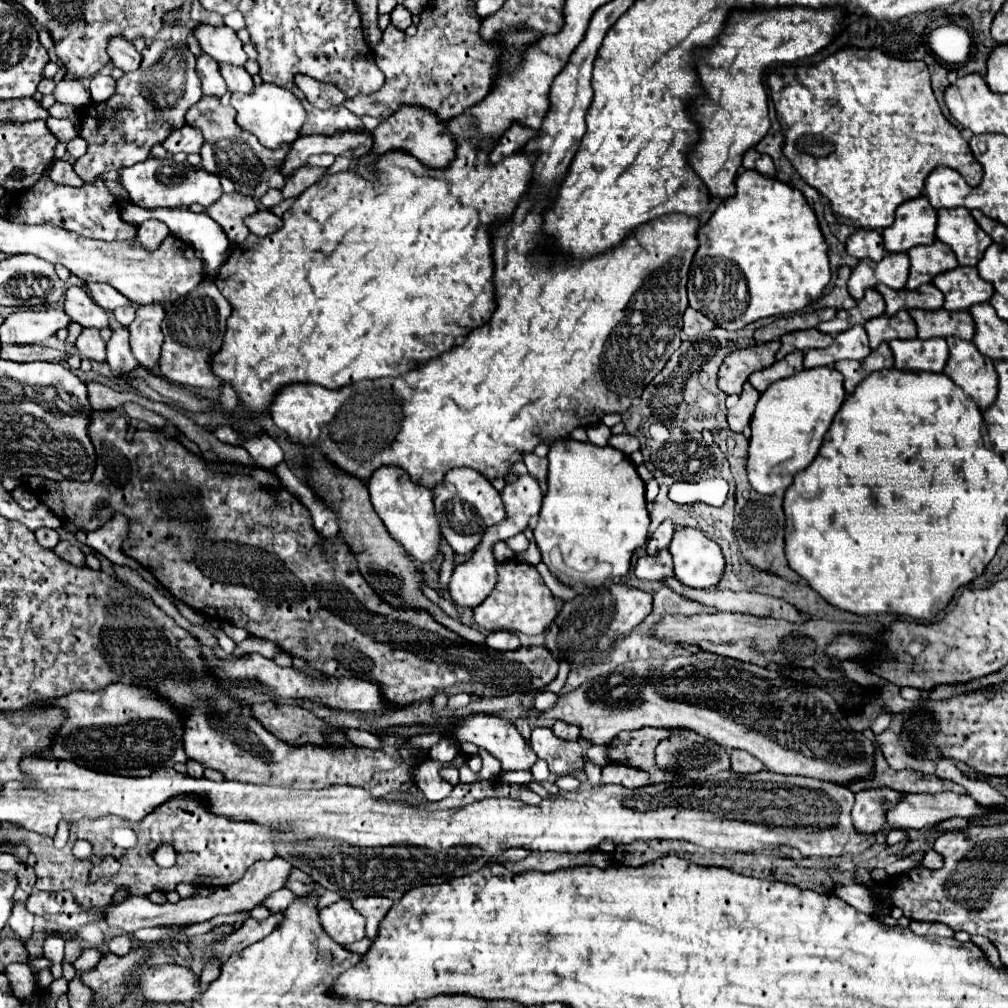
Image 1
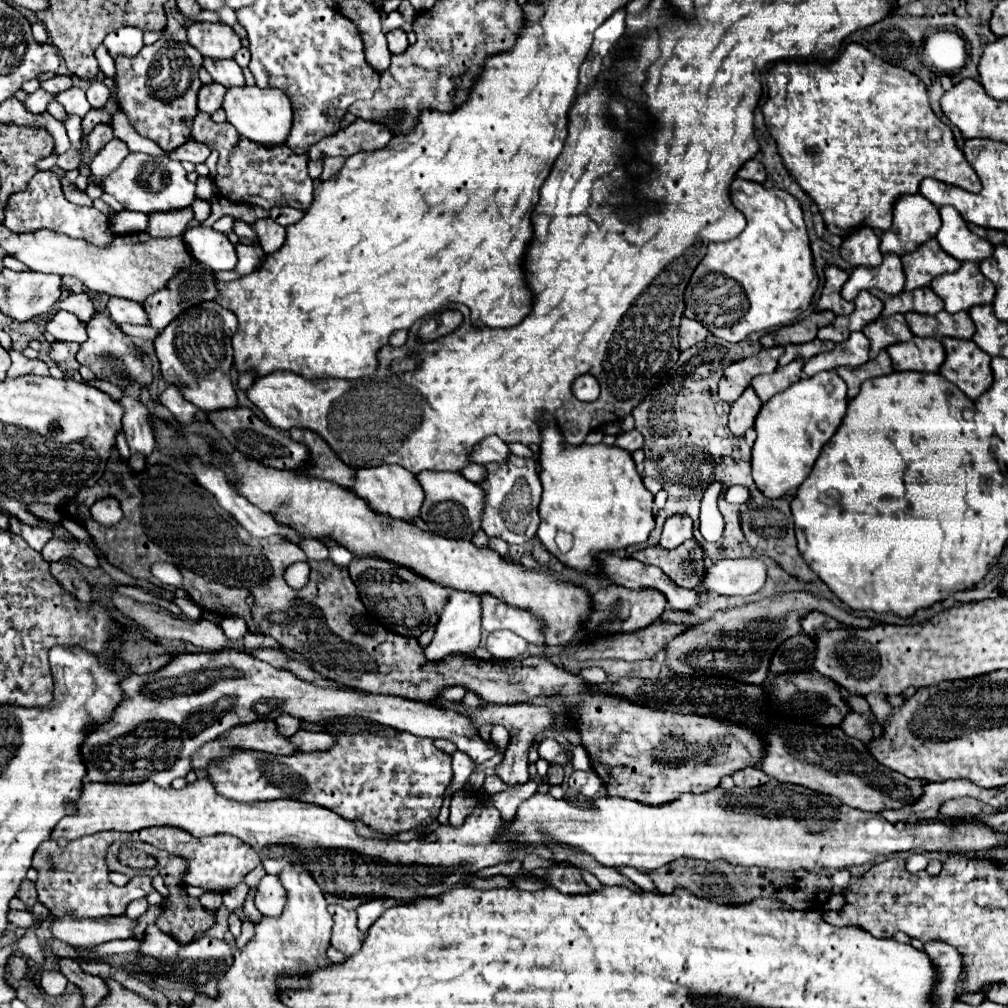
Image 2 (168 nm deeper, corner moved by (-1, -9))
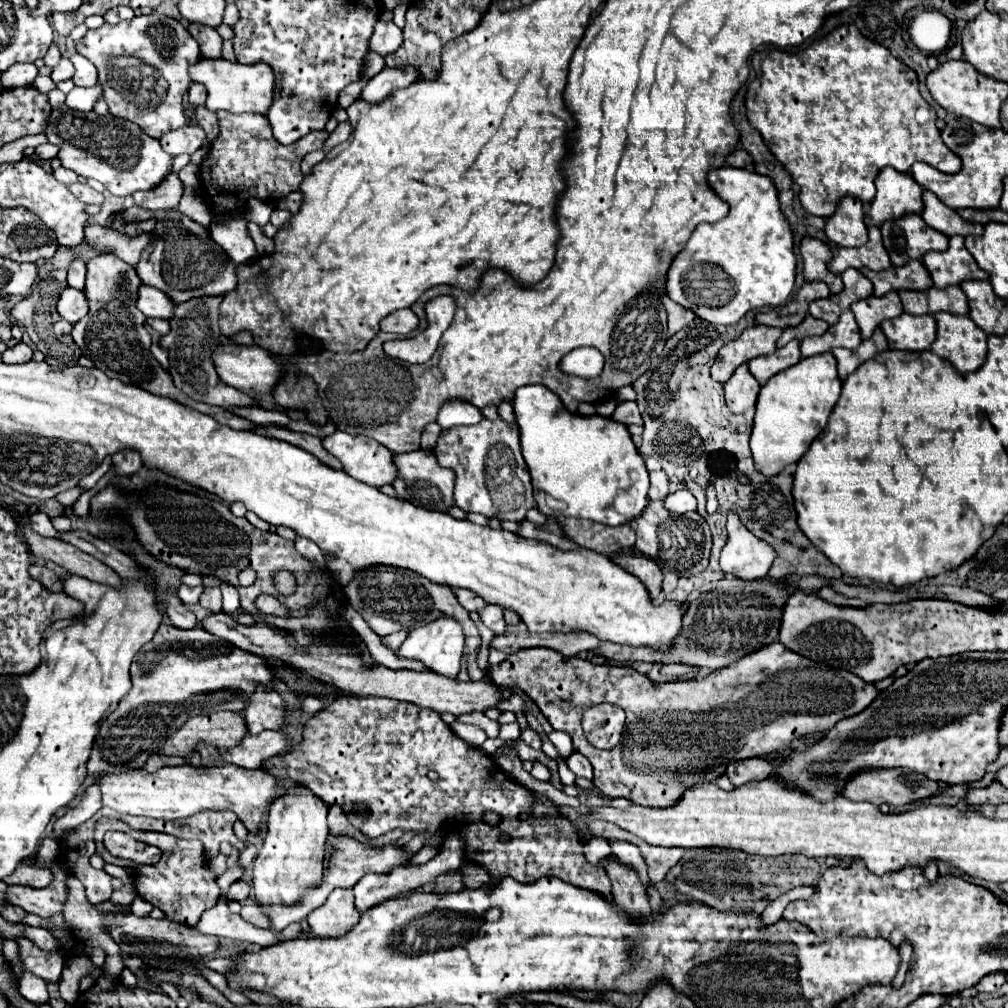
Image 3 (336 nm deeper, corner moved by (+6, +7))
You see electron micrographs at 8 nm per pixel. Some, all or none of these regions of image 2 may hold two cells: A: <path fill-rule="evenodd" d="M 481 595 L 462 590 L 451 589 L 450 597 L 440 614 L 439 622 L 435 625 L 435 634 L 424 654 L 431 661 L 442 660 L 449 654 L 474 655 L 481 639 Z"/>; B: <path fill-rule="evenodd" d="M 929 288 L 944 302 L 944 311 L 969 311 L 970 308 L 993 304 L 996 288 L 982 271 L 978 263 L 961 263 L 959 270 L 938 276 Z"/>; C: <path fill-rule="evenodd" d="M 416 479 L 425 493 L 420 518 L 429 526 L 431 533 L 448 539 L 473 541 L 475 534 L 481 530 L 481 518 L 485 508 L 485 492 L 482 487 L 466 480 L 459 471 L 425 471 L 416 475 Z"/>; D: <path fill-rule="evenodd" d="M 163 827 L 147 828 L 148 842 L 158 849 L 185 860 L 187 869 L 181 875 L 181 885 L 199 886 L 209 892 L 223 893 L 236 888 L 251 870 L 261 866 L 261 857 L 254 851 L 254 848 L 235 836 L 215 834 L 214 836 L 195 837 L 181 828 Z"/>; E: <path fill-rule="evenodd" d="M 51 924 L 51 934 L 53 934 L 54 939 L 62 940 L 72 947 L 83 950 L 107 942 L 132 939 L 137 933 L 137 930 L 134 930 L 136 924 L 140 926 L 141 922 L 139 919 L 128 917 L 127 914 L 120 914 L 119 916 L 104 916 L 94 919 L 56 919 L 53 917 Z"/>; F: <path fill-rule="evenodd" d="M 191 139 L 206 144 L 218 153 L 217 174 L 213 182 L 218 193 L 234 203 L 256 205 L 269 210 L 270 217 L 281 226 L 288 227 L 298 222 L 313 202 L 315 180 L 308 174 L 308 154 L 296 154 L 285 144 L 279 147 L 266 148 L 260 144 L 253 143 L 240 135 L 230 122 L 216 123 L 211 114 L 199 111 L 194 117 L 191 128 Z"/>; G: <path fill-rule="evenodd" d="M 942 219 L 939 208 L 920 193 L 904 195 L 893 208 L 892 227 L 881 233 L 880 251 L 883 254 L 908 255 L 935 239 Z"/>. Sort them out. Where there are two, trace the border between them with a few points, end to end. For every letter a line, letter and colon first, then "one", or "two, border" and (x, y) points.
A: one
B: one
C: one
D: one
E: one
F: two, border (269, 211), (275, 205), (290, 205), (304, 212)
G: one

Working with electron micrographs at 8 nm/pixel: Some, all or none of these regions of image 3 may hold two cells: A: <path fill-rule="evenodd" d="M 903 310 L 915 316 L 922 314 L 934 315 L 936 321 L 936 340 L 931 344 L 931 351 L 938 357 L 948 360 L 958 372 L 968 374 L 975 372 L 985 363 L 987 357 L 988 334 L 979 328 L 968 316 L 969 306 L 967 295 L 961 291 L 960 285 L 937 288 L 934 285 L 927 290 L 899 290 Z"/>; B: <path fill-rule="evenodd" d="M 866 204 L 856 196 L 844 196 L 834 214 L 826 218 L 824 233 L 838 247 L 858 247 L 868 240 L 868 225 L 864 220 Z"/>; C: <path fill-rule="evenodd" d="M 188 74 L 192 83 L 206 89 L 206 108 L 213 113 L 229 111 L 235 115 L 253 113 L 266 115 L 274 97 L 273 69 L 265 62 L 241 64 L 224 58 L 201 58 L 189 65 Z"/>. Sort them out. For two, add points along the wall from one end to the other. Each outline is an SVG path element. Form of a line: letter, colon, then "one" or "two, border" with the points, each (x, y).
A: two, border (933, 314), (937, 311), (948, 311), (950, 313), (967, 315)
B: one
C: one

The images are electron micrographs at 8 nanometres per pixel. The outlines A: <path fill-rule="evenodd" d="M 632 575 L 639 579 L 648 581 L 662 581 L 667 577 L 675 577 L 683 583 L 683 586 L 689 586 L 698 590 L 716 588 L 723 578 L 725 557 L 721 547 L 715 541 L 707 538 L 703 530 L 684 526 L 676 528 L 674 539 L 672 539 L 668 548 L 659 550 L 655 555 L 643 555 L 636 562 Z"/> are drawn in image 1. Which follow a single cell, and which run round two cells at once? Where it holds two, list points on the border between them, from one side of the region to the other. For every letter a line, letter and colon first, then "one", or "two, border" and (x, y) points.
A: two, border (668, 548), (672, 558), (674, 575)

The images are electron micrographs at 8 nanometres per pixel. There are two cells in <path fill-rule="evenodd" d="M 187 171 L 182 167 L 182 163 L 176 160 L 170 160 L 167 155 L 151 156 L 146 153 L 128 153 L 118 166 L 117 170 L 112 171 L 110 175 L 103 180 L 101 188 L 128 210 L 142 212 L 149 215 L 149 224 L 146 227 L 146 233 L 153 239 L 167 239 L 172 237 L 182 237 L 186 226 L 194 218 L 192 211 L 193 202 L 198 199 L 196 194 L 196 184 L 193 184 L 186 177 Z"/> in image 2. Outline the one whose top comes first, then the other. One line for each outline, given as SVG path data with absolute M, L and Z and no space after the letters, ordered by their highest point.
M128 153L117 170L103 180L101 188L128 210L150 215L154 212L180 211L190 208L198 199L196 184L186 177L187 171L182 163L170 160L167 155L151 156L146 153Z
M192 207L180 211L154 212L149 215L146 233L153 239L182 237L193 218Z

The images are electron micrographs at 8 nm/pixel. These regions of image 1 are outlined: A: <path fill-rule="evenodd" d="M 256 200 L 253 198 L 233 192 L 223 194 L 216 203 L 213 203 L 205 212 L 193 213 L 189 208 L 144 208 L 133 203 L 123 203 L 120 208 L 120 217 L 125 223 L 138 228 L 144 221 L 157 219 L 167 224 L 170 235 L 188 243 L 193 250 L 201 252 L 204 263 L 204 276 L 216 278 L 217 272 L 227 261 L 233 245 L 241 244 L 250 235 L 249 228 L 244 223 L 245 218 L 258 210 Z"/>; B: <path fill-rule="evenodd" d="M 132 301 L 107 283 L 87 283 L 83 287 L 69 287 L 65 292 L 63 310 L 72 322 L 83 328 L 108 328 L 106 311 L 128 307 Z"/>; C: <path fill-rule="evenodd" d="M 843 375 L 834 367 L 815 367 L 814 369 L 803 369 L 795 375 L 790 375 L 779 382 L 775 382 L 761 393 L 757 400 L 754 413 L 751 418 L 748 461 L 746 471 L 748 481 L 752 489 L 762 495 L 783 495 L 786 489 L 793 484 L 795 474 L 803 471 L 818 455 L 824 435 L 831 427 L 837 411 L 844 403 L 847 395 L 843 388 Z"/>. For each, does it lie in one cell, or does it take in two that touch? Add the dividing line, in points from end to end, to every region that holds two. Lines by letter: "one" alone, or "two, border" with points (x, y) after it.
A: two, border (206, 211), (206, 214), (220, 226), (227, 239), (233, 244)
B: two, border (85, 286), (87, 293), (105, 311)
C: one

